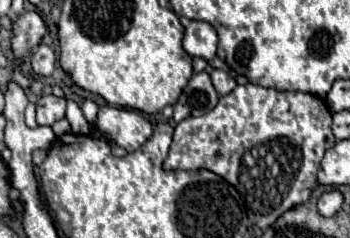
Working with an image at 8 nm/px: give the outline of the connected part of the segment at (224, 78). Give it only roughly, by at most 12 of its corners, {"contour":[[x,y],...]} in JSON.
{"contour":[[213,69],[211,79],[219,95],[231,93],[237,81],[223,69]]}

